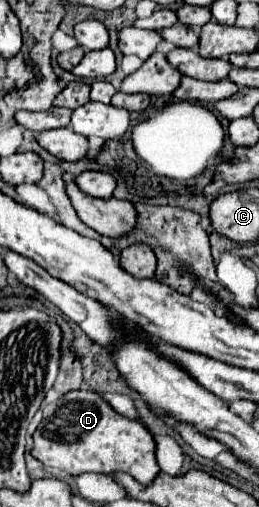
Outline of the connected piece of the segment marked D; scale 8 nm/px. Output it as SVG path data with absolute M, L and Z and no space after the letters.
M73 390L63 394L57 402L47 404L43 408L43 420L33 434L33 442L33 458L43 462L43 466L61 468L71 476L83 472L127 472L137 482L149 484L159 474L151 432L141 422L115 412L97 392Z

